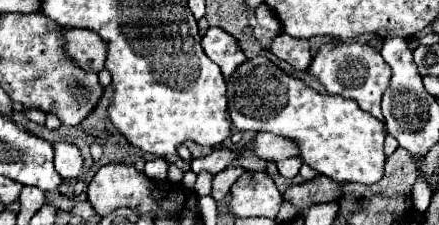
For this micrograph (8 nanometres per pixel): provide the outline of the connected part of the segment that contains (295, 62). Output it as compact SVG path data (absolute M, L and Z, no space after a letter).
M283 33L273 39L271 51L275 57L291 63L295 69L309 67L309 41L307 39L295 39Z

